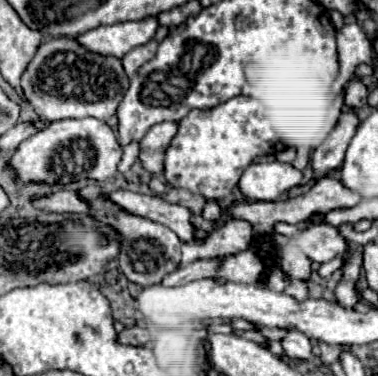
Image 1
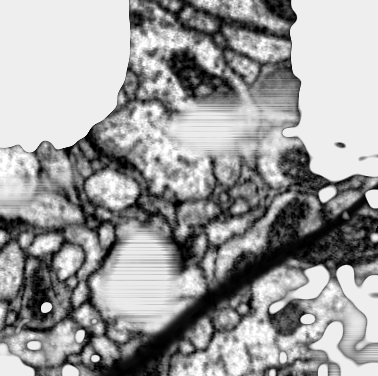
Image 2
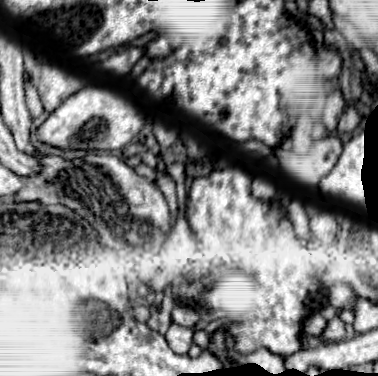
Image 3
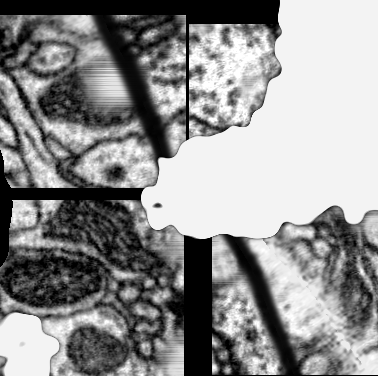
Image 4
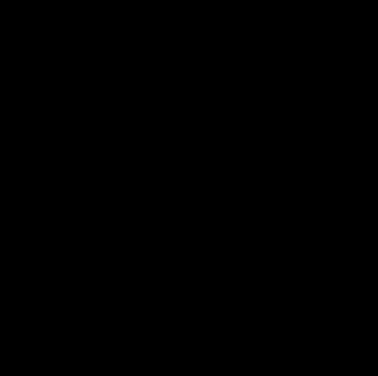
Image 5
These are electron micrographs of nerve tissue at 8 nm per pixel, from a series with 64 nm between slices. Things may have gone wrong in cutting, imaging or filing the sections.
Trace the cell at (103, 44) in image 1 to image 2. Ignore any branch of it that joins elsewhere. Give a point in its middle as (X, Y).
(262, 48)

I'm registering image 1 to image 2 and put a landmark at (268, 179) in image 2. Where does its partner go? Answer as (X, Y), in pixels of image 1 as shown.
(115, 171)

